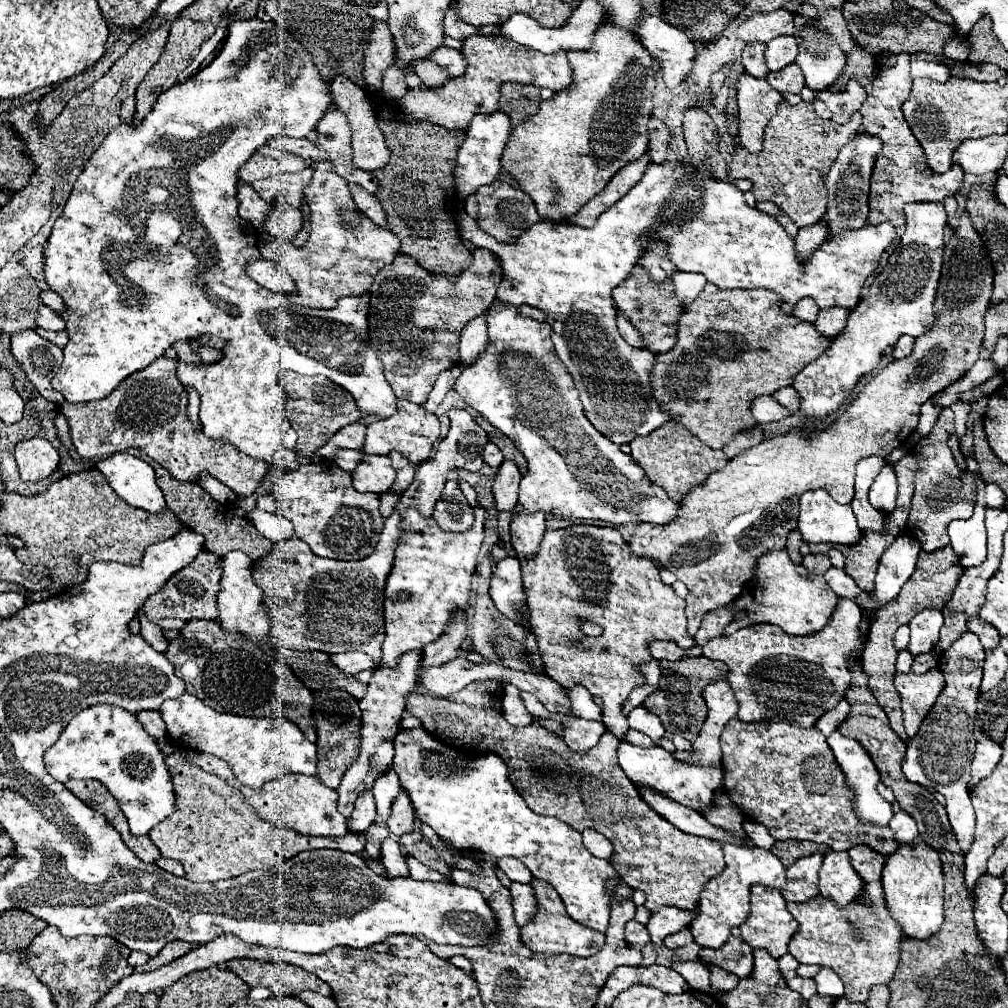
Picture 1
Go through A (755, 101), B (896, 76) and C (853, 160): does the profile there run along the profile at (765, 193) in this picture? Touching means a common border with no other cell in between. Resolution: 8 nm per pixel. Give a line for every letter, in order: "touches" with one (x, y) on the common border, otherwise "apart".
A: touches (763, 135)
B: touches (861, 123)
C: touches (829, 169)

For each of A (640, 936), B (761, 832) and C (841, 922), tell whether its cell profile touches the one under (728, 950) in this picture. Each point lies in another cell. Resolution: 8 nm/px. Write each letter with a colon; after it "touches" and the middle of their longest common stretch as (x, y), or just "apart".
A: apart
B: touches (718, 946)
C: apart

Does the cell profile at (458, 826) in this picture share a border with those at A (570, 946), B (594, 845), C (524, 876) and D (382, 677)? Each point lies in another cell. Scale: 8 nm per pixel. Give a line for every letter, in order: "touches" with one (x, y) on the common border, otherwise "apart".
A: touches (565, 906)
B: touches (589, 850)
C: touches (520, 861)
D: touches (392, 761)

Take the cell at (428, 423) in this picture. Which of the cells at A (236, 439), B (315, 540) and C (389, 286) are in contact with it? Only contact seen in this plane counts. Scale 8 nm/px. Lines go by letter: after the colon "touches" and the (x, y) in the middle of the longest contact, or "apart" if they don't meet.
A: touches (394, 410)
B: touches (339, 467)
C: touches (409, 400)

